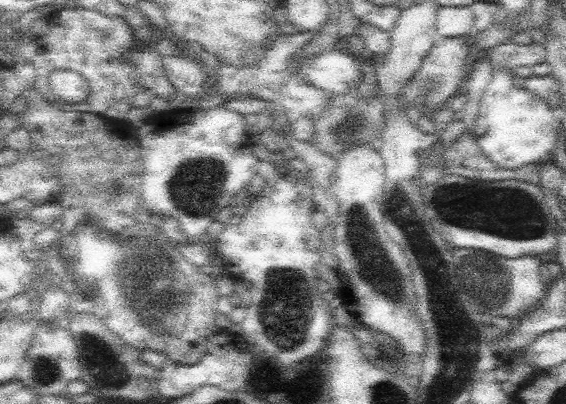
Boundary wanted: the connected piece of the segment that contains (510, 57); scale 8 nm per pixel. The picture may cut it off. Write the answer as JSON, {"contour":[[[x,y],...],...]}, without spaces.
{"contour":[[[513,39],[491,48],[490,62],[493,70],[505,66],[514,70],[516,67],[533,67],[546,60],[547,49],[543,43],[517,45]]]}

